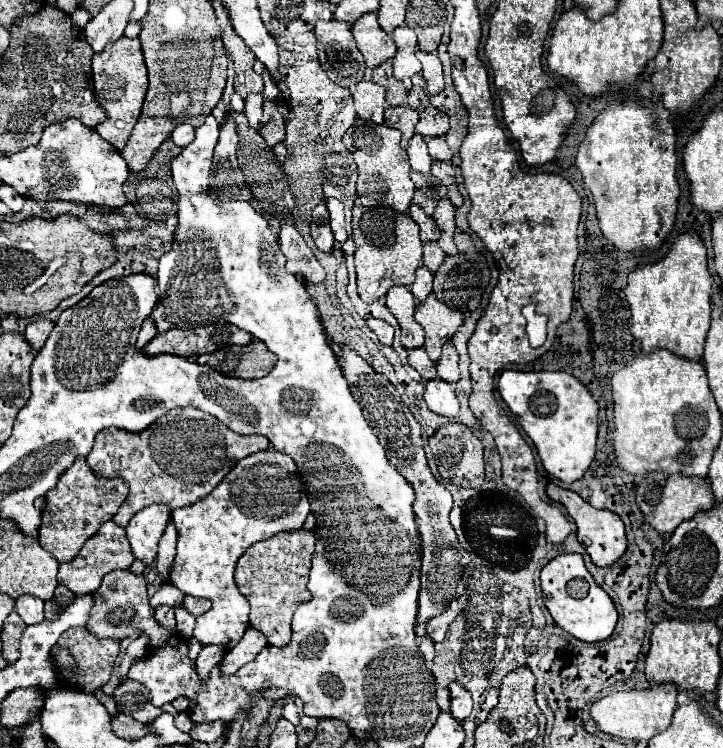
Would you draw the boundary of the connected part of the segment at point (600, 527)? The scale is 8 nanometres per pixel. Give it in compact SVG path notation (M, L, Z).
M549 484L547 486L547 496L559 504L565 506L565 510L569 512L569 516L575 520L577 524L577 540L585 546L591 562L595 566L611 566L615 560L619 560L625 550L627 550L627 536L625 536L625 526L621 522L621 518L609 510L597 510L593 508L589 502L585 502L579 494L565 490L557 484Z

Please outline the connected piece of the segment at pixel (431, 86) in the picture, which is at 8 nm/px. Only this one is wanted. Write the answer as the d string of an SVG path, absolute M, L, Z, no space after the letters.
M417 52L419 62L423 64L423 78L427 82L429 94L439 94L443 92L443 72L441 72L441 62L435 52Z

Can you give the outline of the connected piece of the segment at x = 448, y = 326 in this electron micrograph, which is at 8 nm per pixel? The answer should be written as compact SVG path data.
M435 294L427 296L417 310L415 310L415 320L423 326L425 330L425 350L433 362L439 360L441 348L445 342L451 340L455 330L463 322L463 314L459 310L451 310L445 302L437 300Z

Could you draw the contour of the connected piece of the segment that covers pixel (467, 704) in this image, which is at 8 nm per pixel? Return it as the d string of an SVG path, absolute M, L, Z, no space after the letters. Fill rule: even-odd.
M451 682L449 692L451 692L451 714L457 722L463 722L471 714L471 694L459 682Z

